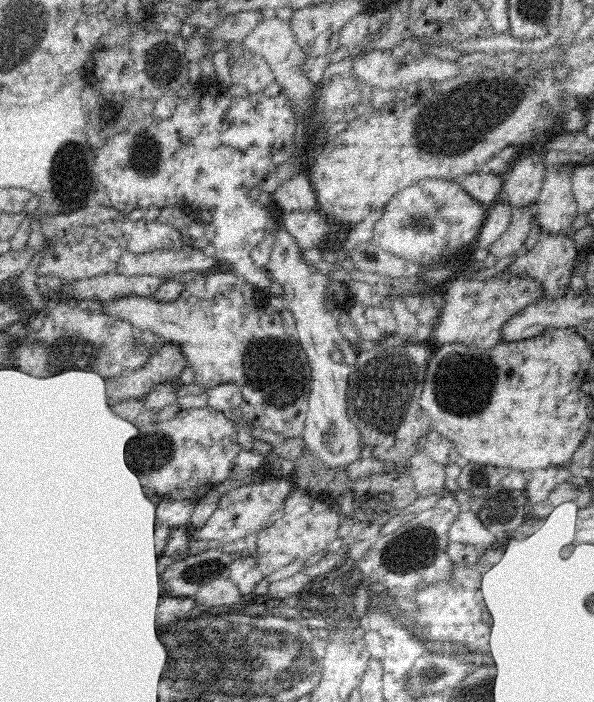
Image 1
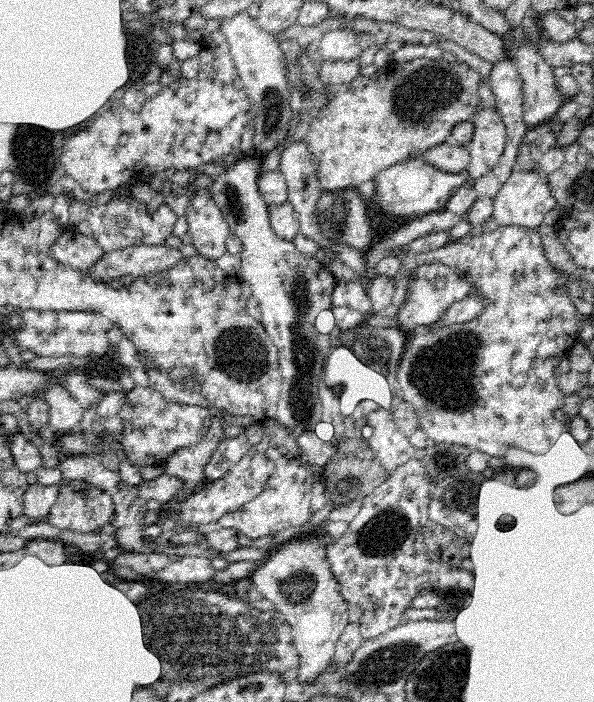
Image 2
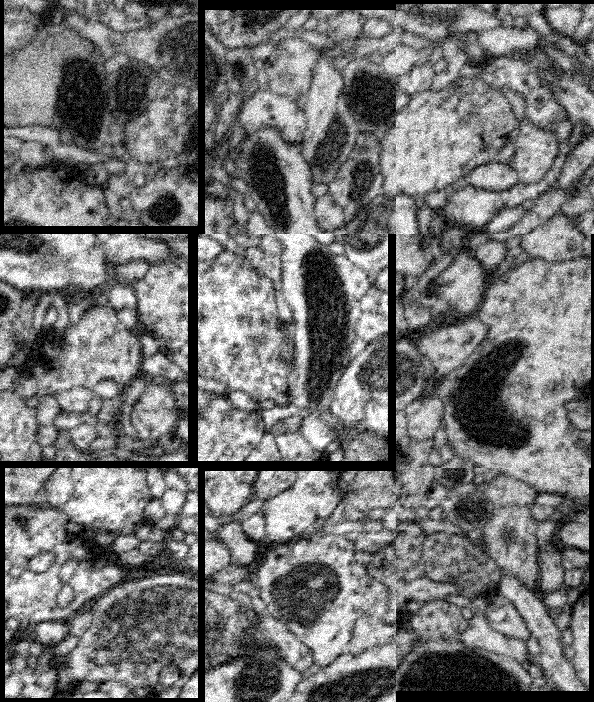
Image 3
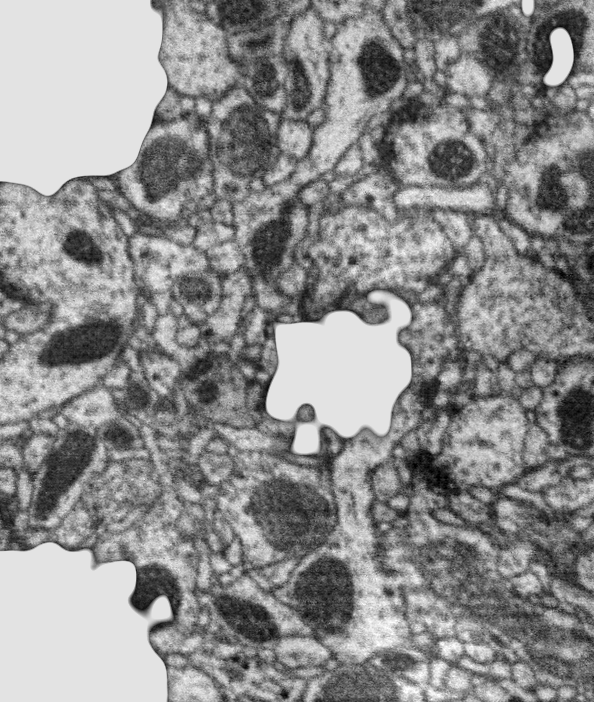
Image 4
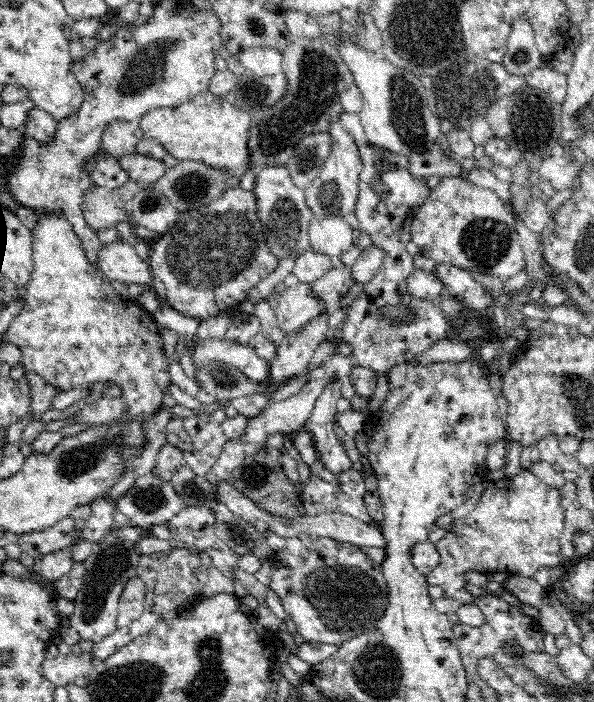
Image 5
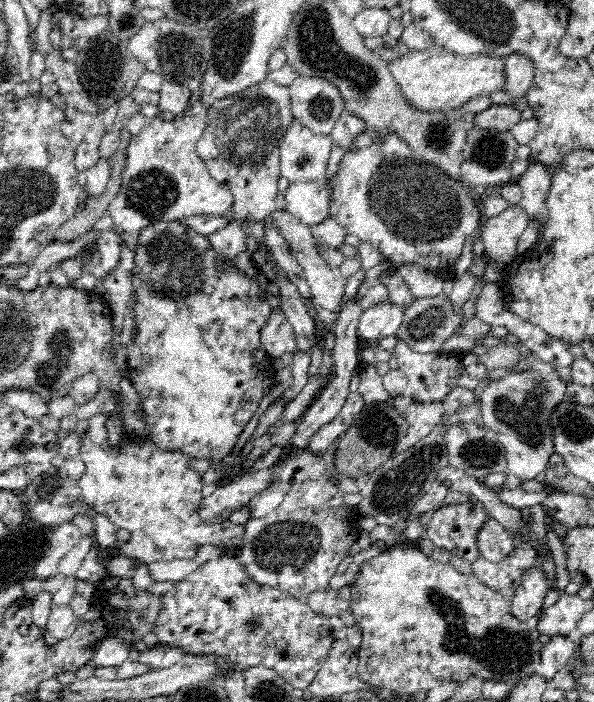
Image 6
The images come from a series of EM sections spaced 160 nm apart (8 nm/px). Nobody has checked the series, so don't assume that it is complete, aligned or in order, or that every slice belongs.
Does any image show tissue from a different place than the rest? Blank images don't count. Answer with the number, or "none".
none

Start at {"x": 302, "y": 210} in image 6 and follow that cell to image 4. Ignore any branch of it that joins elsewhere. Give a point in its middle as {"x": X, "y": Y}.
{"x": 294, "y": 138}

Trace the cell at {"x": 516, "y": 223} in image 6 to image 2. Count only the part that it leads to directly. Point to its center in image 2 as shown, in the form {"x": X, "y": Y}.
{"x": 524, "y": 200}

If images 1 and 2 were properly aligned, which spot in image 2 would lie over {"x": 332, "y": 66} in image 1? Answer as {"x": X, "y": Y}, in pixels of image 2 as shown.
{"x": 295, "y": 51}

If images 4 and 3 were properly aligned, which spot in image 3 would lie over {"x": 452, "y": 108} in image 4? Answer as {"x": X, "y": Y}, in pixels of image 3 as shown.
{"x": 173, "y": 161}

